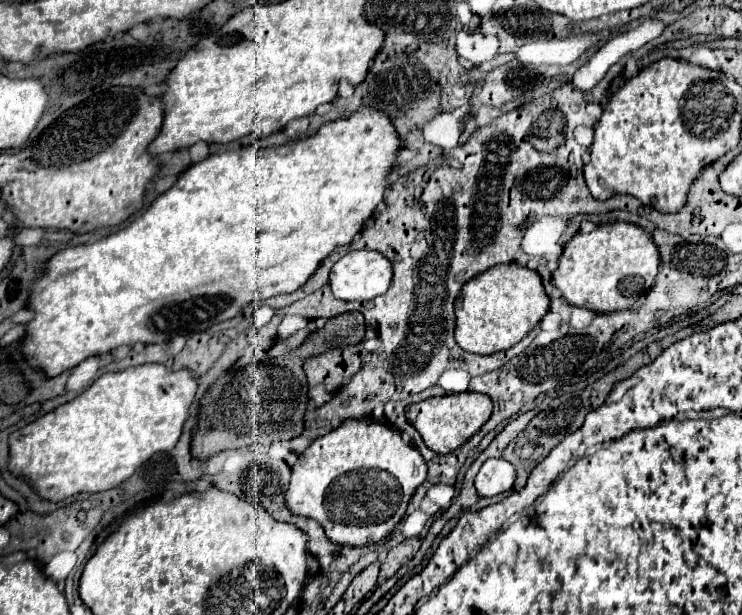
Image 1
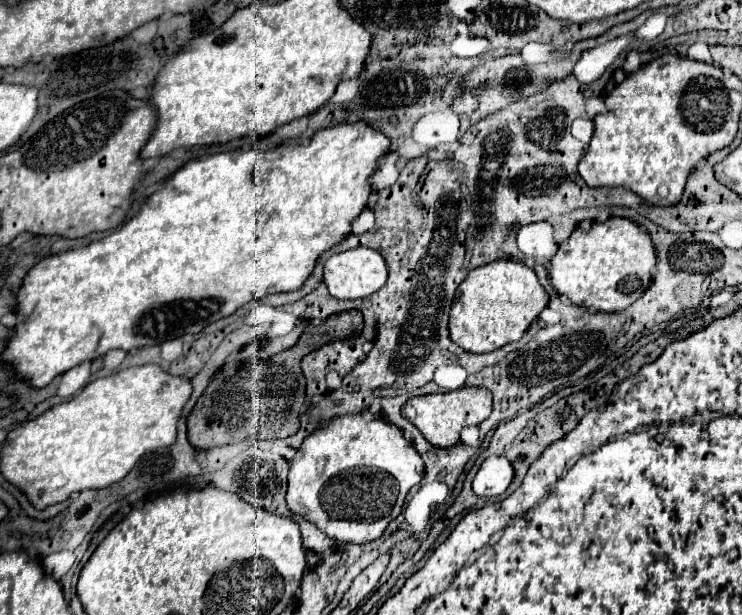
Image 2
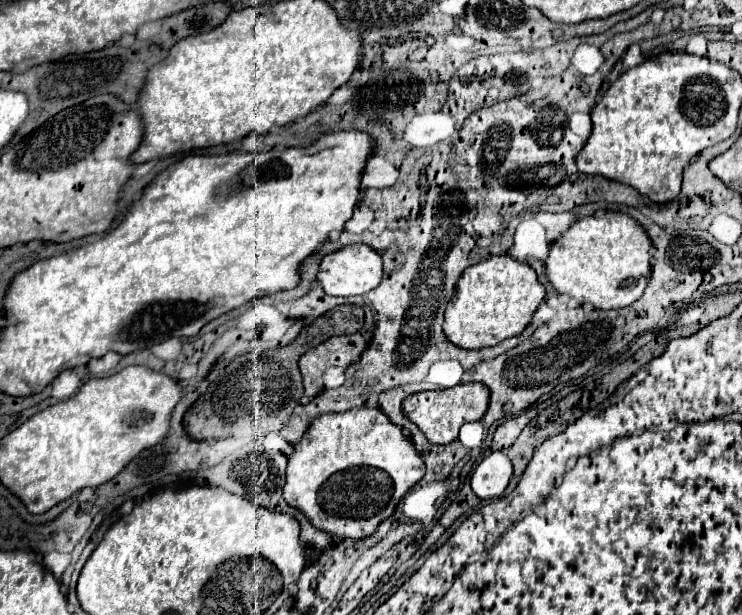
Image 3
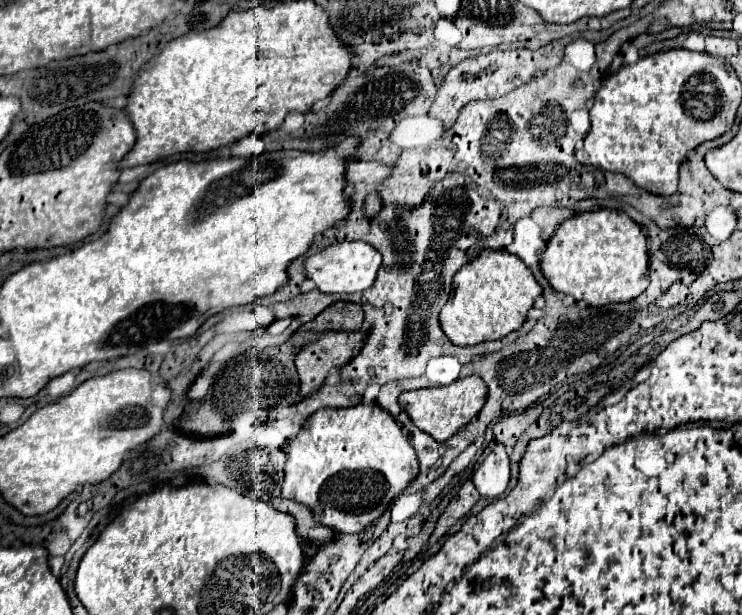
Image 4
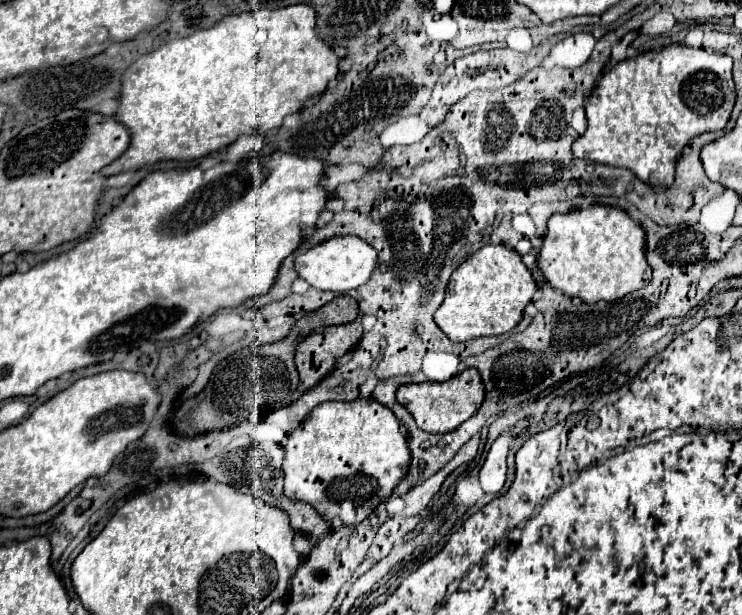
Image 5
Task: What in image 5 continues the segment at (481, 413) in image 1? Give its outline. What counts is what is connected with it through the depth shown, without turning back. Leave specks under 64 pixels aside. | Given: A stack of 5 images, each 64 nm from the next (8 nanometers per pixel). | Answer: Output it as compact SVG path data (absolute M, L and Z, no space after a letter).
M468 368L464 372L454 374L452 378L444 382L420 382L420 384L400 384L396 390L396 400L414 416L416 424L426 432L452 432L458 428L464 420L468 420L472 414L478 412L482 400L484 400L484 384L480 380L480 374L476 368Z

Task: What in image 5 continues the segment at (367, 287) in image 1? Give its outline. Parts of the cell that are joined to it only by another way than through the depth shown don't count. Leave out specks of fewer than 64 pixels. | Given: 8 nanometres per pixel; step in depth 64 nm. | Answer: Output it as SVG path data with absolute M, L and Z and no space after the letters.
M348 234L348 236L332 236L312 248L304 250L302 254L298 254L294 258L294 270L310 286L314 286L318 290L330 290L330 292L342 294L342 292L362 286L370 278L376 262L378 262L376 250L362 238Z

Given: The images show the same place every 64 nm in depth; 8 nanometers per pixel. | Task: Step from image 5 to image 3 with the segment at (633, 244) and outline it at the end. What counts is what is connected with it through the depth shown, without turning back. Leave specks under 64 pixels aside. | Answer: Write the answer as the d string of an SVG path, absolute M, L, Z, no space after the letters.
M608 210L604 216L578 218L556 242L544 262L548 280L560 294L588 302L594 308L624 308L638 300L650 276L650 238L626 212Z

